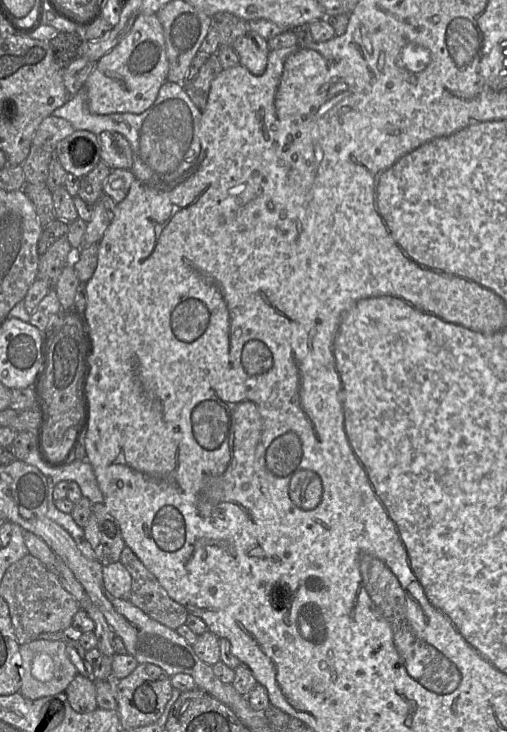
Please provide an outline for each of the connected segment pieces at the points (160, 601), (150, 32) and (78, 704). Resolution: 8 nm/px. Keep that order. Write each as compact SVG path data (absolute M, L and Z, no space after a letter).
M129 547L123 549L120 561L132 578L128 600L133 605L172 630L185 624L189 615L186 608L169 597L156 577Z
M140 14L130 32L95 64L86 79L88 109L97 115L141 114L155 102L161 86L167 81L168 71L162 24L156 14Z
M77 674L64 693L64 699L74 714L85 715L94 711L98 707L94 680Z

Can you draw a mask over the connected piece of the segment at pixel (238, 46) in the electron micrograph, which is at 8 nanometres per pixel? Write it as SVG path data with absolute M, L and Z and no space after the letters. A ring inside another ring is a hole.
M248 32L239 37L232 47L239 56L239 64L252 74L261 76L266 71L270 48L267 40L261 35Z

